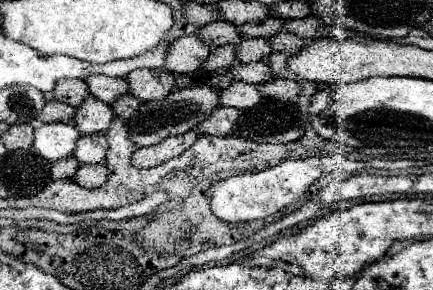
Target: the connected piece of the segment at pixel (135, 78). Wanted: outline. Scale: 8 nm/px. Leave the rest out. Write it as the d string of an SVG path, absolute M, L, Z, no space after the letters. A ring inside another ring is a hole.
M136 69L126 77L130 93L142 101L160 101L176 89L176 79L170 71Z

